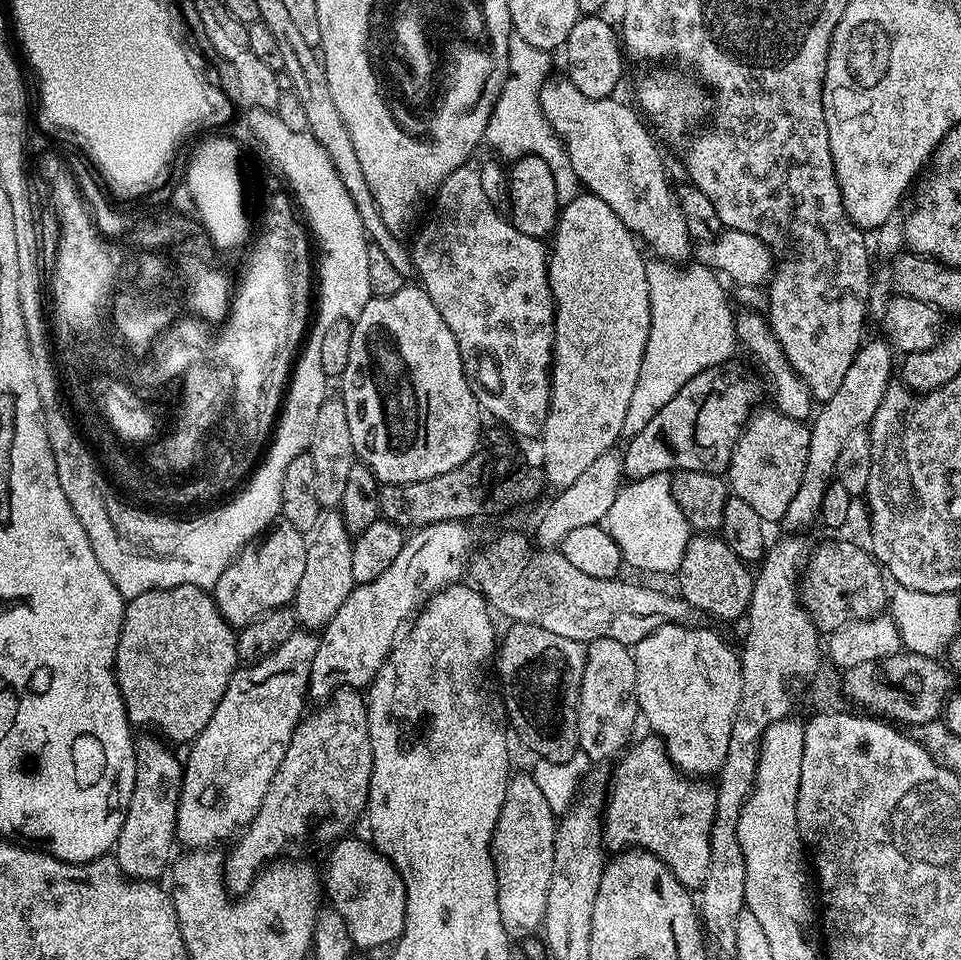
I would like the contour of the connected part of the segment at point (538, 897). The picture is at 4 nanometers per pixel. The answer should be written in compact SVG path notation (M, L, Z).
M513 775L500 806L491 850L496 870L496 904L506 930L517 924L522 931L530 932L543 925L554 868L553 842L556 826L556 815L531 775Z

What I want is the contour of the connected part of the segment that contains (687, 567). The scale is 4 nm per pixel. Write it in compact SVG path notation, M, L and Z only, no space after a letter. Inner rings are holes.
M696 534L689 539L682 554L678 579L679 595L689 609L696 611L697 608L708 616L725 616L728 620L736 620L739 616L741 619L747 613L752 594L753 573L719 535Z

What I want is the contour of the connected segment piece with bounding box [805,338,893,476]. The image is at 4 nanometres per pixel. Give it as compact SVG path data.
M879 339L861 347L850 370L846 370L846 378L842 378L842 386L838 386L834 398L823 401L819 405L820 413L818 408L811 417L808 451L812 456L806 454L805 466L808 469L808 476L834 476L836 459L838 454L842 454L842 445L846 443L846 438L850 438L857 430L870 424L880 405L885 403L887 396L884 395L888 392L893 349L887 339Z

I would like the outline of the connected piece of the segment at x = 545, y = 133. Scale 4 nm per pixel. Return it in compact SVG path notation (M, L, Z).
M512 35L508 51L508 77L504 89L500 91L498 102L492 107L484 131L484 140L498 155L505 156L508 162L515 162L522 156L542 158L542 162L546 162L546 166L550 166L554 174L554 186L558 190L561 205L566 205L581 195L582 185L568 160L564 141L556 135L552 125L546 122L544 113L538 110L540 88L549 79L548 71L552 68L552 58L542 49L530 46L530 42L526 42L520 36Z

